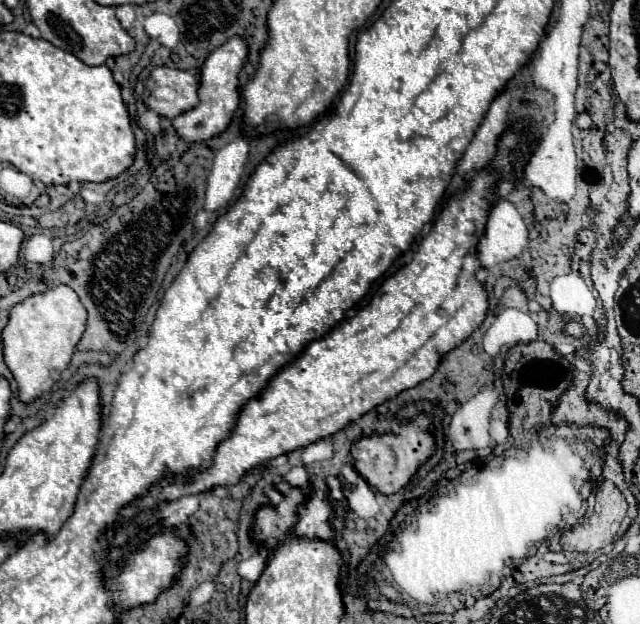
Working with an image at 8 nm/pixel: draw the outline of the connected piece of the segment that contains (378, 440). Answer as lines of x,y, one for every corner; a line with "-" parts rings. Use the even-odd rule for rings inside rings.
420,413
412,417
410,421
400,425
398,433
384,433
384,435
370,435
360,437
356,443
352,443
350,453
354,459
354,471
378,493
382,495
394,495
402,487
410,483
414,473
434,455
436,451
436,439
430,431
432,419
426,413

